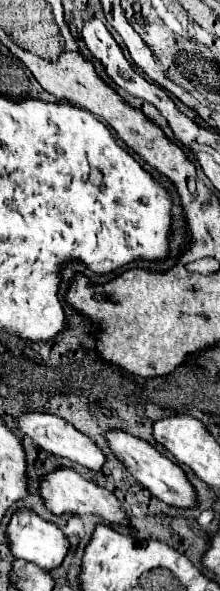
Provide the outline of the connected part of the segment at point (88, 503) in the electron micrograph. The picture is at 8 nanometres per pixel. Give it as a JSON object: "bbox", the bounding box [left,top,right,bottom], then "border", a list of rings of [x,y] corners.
{"bbox":[42,469,130,525],"border":[[[58,469],[50,475],[46,475],[46,479],[42,481],[42,497],[44,497],[46,507],[54,515],[74,515],[74,517],[100,515],[112,525],[130,525],[130,519],[128,519],[126,511],[120,507],[120,501],[116,499],[116,495],[112,491],[96,485],[92,479],[82,477],[74,469]]]}

